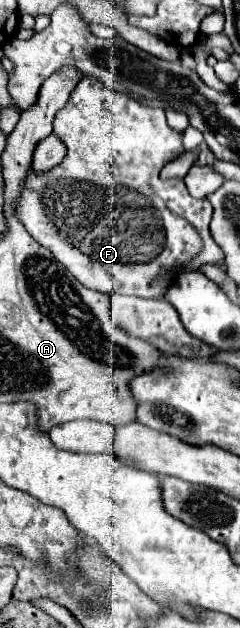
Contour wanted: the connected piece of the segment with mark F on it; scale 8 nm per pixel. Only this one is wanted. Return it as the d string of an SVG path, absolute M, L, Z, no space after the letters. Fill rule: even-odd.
M86 76L72 90L68 100L70 108L64 108L66 148L68 148L66 156L50 172L44 174L30 172L20 198L20 206L16 208L16 214L30 232L30 236L42 246L50 248L54 258L62 262L68 268L68 272L76 276L76 280L80 280L86 288L100 290L104 294L116 292L138 298L154 298L154 300L164 298L168 286L172 286L176 274L180 274L182 269L195 271L202 264L222 264L224 252L220 250L220 246L216 246L208 230L212 218L212 204L208 200L194 200L188 194L186 184L178 178L162 180L160 174L144 174L144 178L148 178L148 186L144 184L144 180L136 178L136 166L162 166L158 158L178 158L184 152L182 132L168 126L164 110L144 106L130 94L108 90L108 86L104 86L100 80ZM192 226L196 226L202 238L202 246Z

